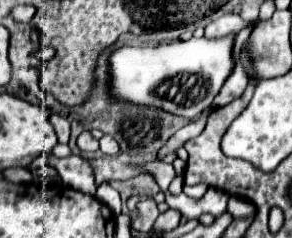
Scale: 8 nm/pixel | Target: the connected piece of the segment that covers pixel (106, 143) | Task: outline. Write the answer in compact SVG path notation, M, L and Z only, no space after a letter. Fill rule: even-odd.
M103 135L103 137L99 139L99 149L101 149L105 155L109 155L109 157L113 157L113 155L119 153L119 145L117 145L117 141L111 139L109 135Z

